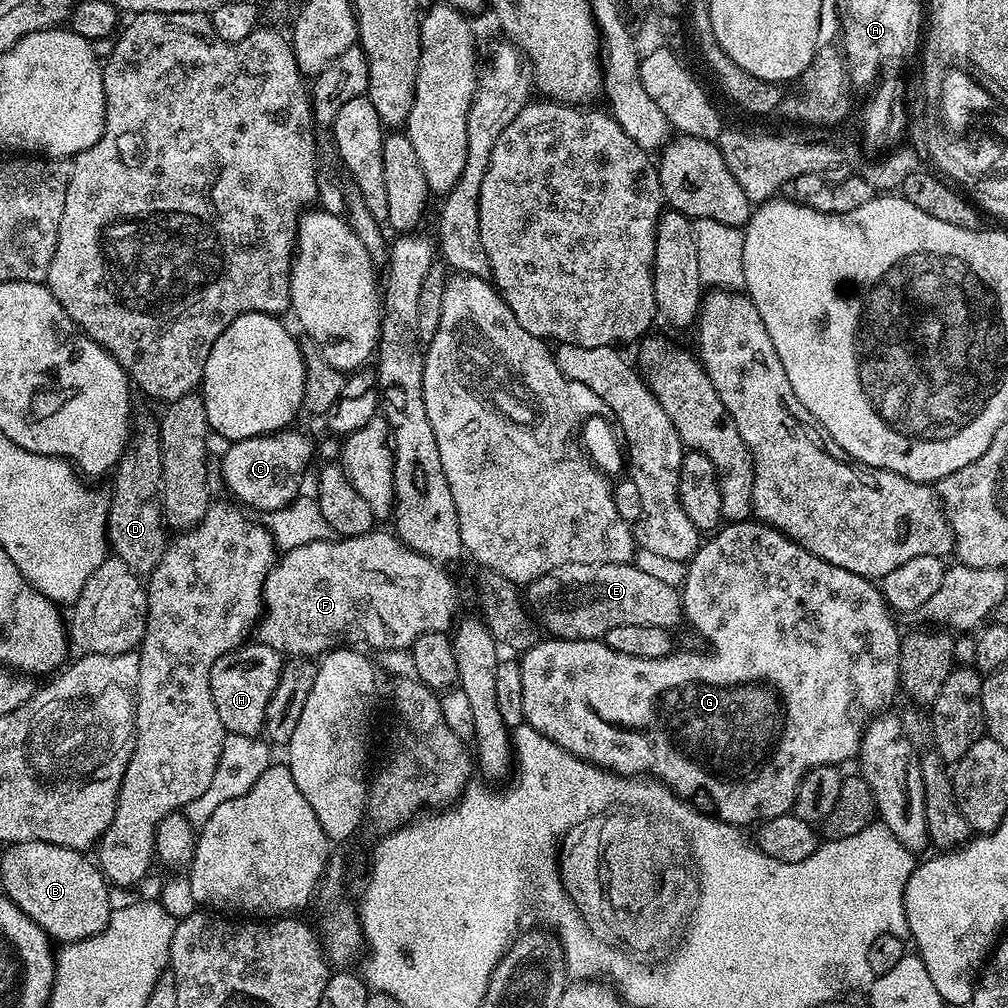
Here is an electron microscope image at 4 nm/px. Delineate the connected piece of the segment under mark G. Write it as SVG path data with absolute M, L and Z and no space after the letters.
M755 518L733 520L713 531L701 543L692 559L687 561L686 568L688 573L680 588L682 616L685 621L696 620L696 628L708 639L712 652L676 650L672 655L662 658L630 658L630 654L618 654L618 650L610 650L603 639L541 639L539 644L523 653L518 660L522 670L524 719L531 728L538 730L538 734L562 746L562 750L589 760L600 768L607 768L617 776L658 780L676 793L679 799L695 801L697 805L711 810L717 820L745 826L744 824L755 825L770 818L787 816L793 811L798 786L808 769L844 766L847 760L855 761L860 750L861 736L870 718L883 713L888 708L887 704L895 698L896 692L898 696L902 632L901 629L896 629L897 617L884 600L881 589L873 581L858 574L850 574L850 570L842 570L842 566L834 566L810 554L810 550L806 550L777 528L762 524Z

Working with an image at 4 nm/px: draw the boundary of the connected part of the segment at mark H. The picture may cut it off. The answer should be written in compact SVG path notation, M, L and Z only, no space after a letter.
M248 642L233 652L222 654L218 662L210 670L210 694L214 694L214 706L218 709L218 718L222 718L225 733L234 736L259 737L264 731L266 706L270 702L270 694L274 694L274 686L278 686L282 657L270 646L259 642Z

